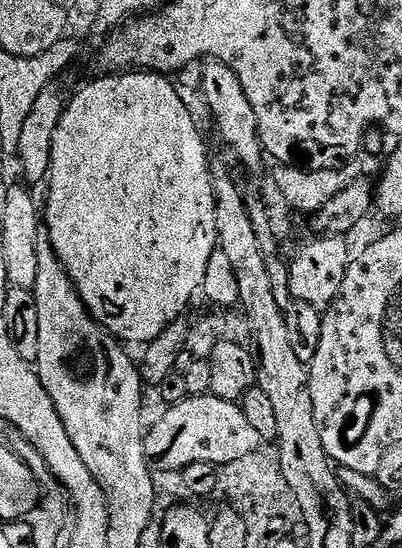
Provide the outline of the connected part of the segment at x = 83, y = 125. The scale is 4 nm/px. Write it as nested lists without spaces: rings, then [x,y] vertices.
[[[118,73],[116,75],[98,76],[98,81],[85,85],[77,94],[68,98],[65,113],[59,119],[59,127],[55,131],[55,139],[51,147],[51,163],[49,165],[49,198],[43,201],[43,225],[49,228],[47,239],[53,244],[57,258],[63,263],[67,275],[77,288],[77,294],[89,309],[89,313],[108,333],[113,334],[118,341],[141,341],[148,343],[157,338],[172,321],[182,320],[185,308],[193,301],[194,291],[200,290],[203,279],[207,275],[207,263],[211,252],[193,253],[188,257],[181,249],[189,249],[192,245],[217,245],[217,228],[215,227],[215,195],[213,180],[209,174],[211,157],[205,154],[205,141],[193,121],[185,118],[181,108],[185,101],[177,97],[177,89],[168,76],[160,73]]]

